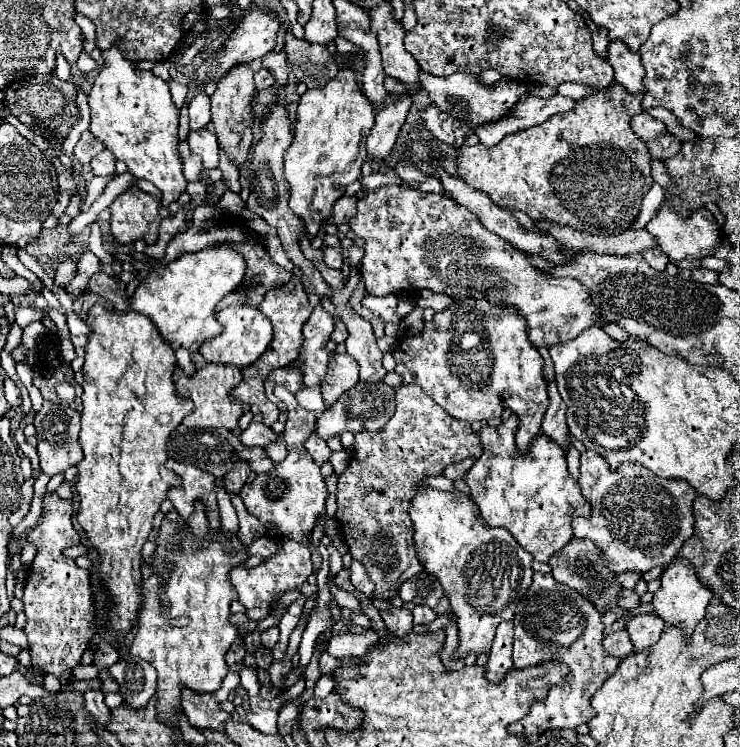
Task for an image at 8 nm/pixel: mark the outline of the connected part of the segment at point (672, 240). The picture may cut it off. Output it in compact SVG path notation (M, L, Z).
M668 199L660 205L656 215L648 221L646 229L658 239L660 249L672 259L672 261L682 261L682 259L694 259L694 257L706 257L712 255L714 249L718 247L718 241L722 237L722 231L714 219L714 215L708 209L694 209L690 215L682 217L680 213L674 211L674 205L670 205Z

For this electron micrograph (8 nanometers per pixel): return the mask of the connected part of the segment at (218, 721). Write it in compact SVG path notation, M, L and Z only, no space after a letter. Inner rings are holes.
M188 687L182 689L182 711L186 713L190 725L202 727L202 729L216 729L224 731L224 721L230 719L230 715L218 705L214 695L210 693L196 693Z

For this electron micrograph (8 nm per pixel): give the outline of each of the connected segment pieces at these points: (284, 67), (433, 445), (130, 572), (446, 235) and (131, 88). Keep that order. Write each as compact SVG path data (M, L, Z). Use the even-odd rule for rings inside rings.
M276 51L268 53L262 59L262 67L266 67L276 77L278 85L286 85L286 79L288 79L288 61L286 61L286 55L282 51L280 53L276 53Z
M404 383L396 389L396 413L382 429L356 433L350 465L338 479L335 517L353 559L362 561L376 583L374 597L396 593L406 579L424 569L414 547L414 527L408 515L408 505L418 487L416 481L440 475L448 465L480 455L480 435L472 431L470 423L444 413L418 385ZM370 505L392 507L386 507L380 515L370 511Z
M94 303L92 309L88 311L84 323L92 329L92 333L88 335L88 343L86 343L86 361L84 361L84 367L82 367L82 373L84 373L84 383L82 383L82 431L80 431L80 445L84 449L84 459L78 463L78 483L76 483L76 491L78 491L78 497L80 497L80 509L78 509L78 523L82 525L82 529L88 533L88 539L90 543L94 545L94 549L98 551L100 555L100 577L104 579L106 583L106 589L108 589L108 595L112 597L112 611L110 611L110 633L126 633L136 617L138 617L138 609L140 609L140 595L138 595L138 581L140 581L140 561L142 561L142 545L146 543L150 531L152 531L152 519L154 519L154 513L160 509L160 503L162 499L166 497L166 491L170 485L180 485L180 477L170 471L164 461L168 459L168 449L166 449L166 441L170 437L170 433L174 431L174 427L178 427L182 423L182 419L186 415L190 415L194 411L194 403L190 397L182 397L178 395L178 389L176 389L176 383L172 381L172 371L176 367L176 355L174 355L174 349L170 349L170 343L168 341L162 341L162 335L158 333L158 329L154 327L154 323L150 321L150 317L134 311L132 307L128 307L124 313L116 311L116 309L106 309L102 303Z
M402 185L378 187L376 191L370 191L364 199L358 201L358 213L350 219L350 229L356 233L356 237L366 239L360 275L368 293L388 295L402 291L412 293L418 289L432 289L448 293L454 299L488 295L488 301L512 305L526 317L528 339L536 347L568 343L570 339L578 337L582 329L590 325L600 325L604 321L598 313L598 307L590 301L590 293L584 285L580 285L574 279L544 277L536 267L528 263L522 251L514 249L508 241L488 231L472 211L458 205L454 199L446 195L422 193L418 189Z
M114 43L110 49L102 51L104 65L100 67L96 81L88 95L90 105L90 131L94 137L98 137L116 159L124 161L128 165L128 171L138 177L154 183L162 191L162 205L170 205L180 197L182 191L186 191L186 179L182 173L182 157L178 155L178 109L172 103L168 81L156 77L152 71L138 69L134 61L128 61L122 53L122 49Z

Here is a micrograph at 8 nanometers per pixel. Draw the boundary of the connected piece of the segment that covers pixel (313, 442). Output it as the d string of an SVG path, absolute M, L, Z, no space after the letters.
M312 433L312 435L308 437L308 441L306 441L306 451L312 455L312 459L314 459L316 465L328 463L328 461L330 461L330 455L332 455L328 443L322 441L322 439L318 439L316 433Z

